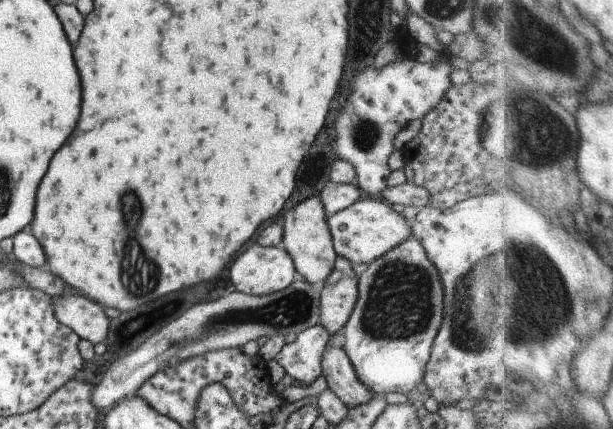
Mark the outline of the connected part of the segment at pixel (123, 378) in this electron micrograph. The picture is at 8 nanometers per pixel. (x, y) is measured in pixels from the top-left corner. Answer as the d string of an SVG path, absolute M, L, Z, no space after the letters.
M295 278L289 286L282 290L270 293L267 295L245 295L244 293L235 291L223 298L217 300L205 300L200 304L194 304L185 313L183 313L177 320L169 322L163 326L158 332L147 338L138 348L133 352L129 352L123 358L115 359L109 368L102 374L102 379L97 385L93 385L91 391L91 404L97 408L101 413L108 411L113 405L125 398L131 397L133 392L147 380L151 378L151 374L165 370L167 366L177 366L179 362L205 354L205 352L221 350L225 348L235 348L235 346L243 346L249 340L266 340L275 336L275 334L297 334L307 328L312 328L318 324L320 318L319 311L319 296L318 287L309 285L304 282L302 278Z

